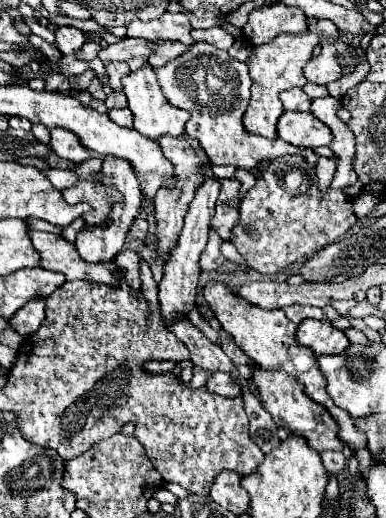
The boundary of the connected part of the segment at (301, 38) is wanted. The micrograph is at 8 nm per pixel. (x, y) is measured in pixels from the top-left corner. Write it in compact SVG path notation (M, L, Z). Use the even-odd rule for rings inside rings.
M319 19L317 23L309 25L303 33L283 33L275 37L267 45L259 45L253 49L253 53L247 59L249 75L251 75L251 99L247 105L247 111L243 115L243 127L245 131L253 135L261 135L267 139L277 139L277 121L283 115L283 103L279 99L279 93L293 87L303 87L307 83L303 75L303 65L307 59L311 59L313 47L319 45L321 37L333 37L339 39L337 27L329 19Z

